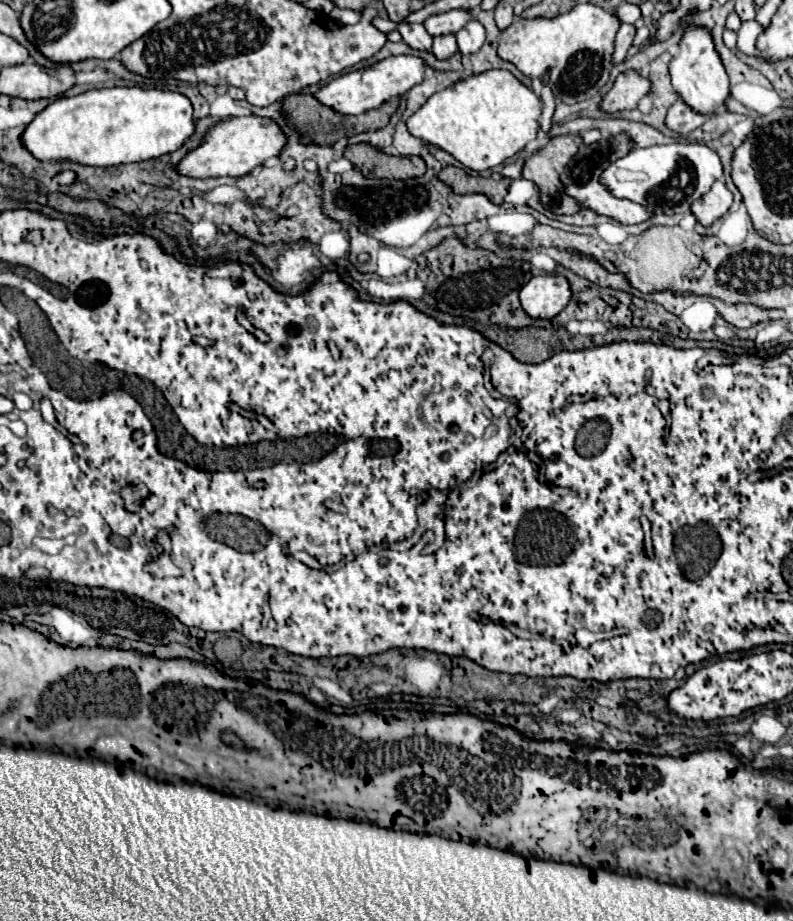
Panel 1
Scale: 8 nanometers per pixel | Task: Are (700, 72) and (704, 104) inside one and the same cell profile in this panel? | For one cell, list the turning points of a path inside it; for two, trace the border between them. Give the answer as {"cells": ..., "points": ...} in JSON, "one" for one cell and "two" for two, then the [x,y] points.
{"cells":"one","points":[[707,87]]}

